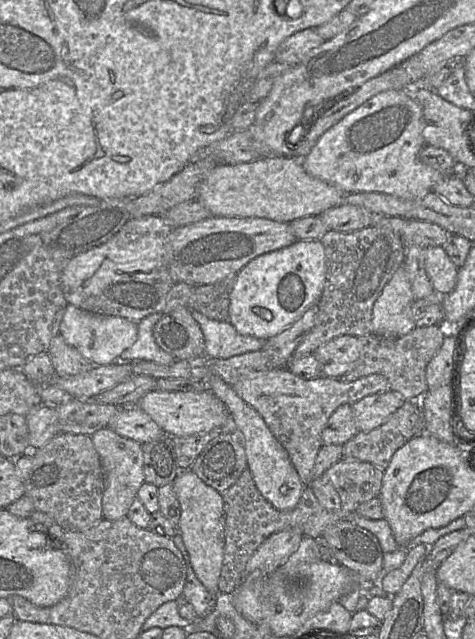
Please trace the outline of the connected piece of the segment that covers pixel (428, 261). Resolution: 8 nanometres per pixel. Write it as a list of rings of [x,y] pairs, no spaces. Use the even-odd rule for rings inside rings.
[[[443,247],[424,248],[424,266],[436,293],[450,293],[457,281],[458,268],[452,263]]]

